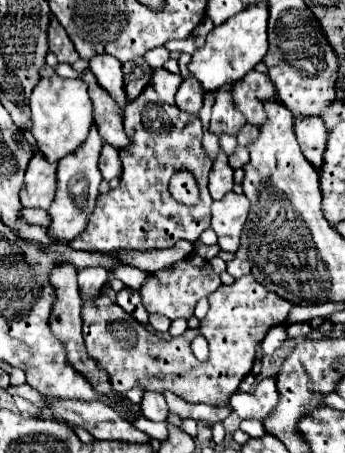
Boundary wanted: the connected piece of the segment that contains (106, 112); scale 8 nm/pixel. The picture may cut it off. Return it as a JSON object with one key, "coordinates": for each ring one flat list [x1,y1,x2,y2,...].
{"coordinates":[[86,72,82,76,82,80,88,84,88,94,94,104,94,118,96,118,98,134,102,136,104,144,110,144,118,150,130,146,132,140,124,132,122,114,118,114,118,106,114,106,114,102,110,102,110,96,106,96,106,90,102,90,102,86,98,86,92,72]]}

